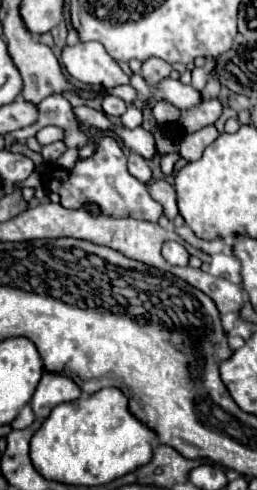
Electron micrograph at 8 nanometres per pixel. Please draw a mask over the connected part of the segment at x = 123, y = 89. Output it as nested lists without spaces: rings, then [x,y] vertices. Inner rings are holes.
[[[125,84],[125,86],[113,86],[113,90],[105,90],[103,88],[103,94],[113,94],[113,96],[119,96],[123,98],[127,104],[131,104],[135,98],[137,98],[137,92],[131,84]]]

